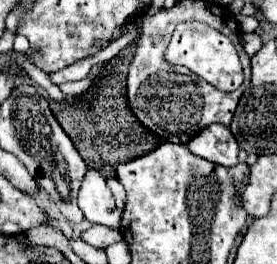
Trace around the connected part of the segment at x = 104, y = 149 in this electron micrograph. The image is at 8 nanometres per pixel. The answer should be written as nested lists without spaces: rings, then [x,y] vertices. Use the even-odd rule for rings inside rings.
[[[138,37],[126,49],[122,49],[120,55],[114,57],[114,61],[108,61],[104,65],[104,69],[98,73],[98,77],[94,79],[90,89],[86,93],[82,93],[76,103],[72,103],[72,105],[68,101],[56,103],[50,99],[52,113],[56,115],[58,123],[68,133],[68,137],[72,139],[74,147],[80,151],[80,155],[88,167],[96,167],[96,169],[104,169],[106,165],[114,167],[118,163],[136,159],[136,157],[156,149],[162,143],[160,137],[156,137],[146,127],[142,127],[142,123],[134,117],[134,113],[128,107],[126,73],[128,73],[132,57],[136,53],[136,47],[138,47],[136,41],[138,41]]]

